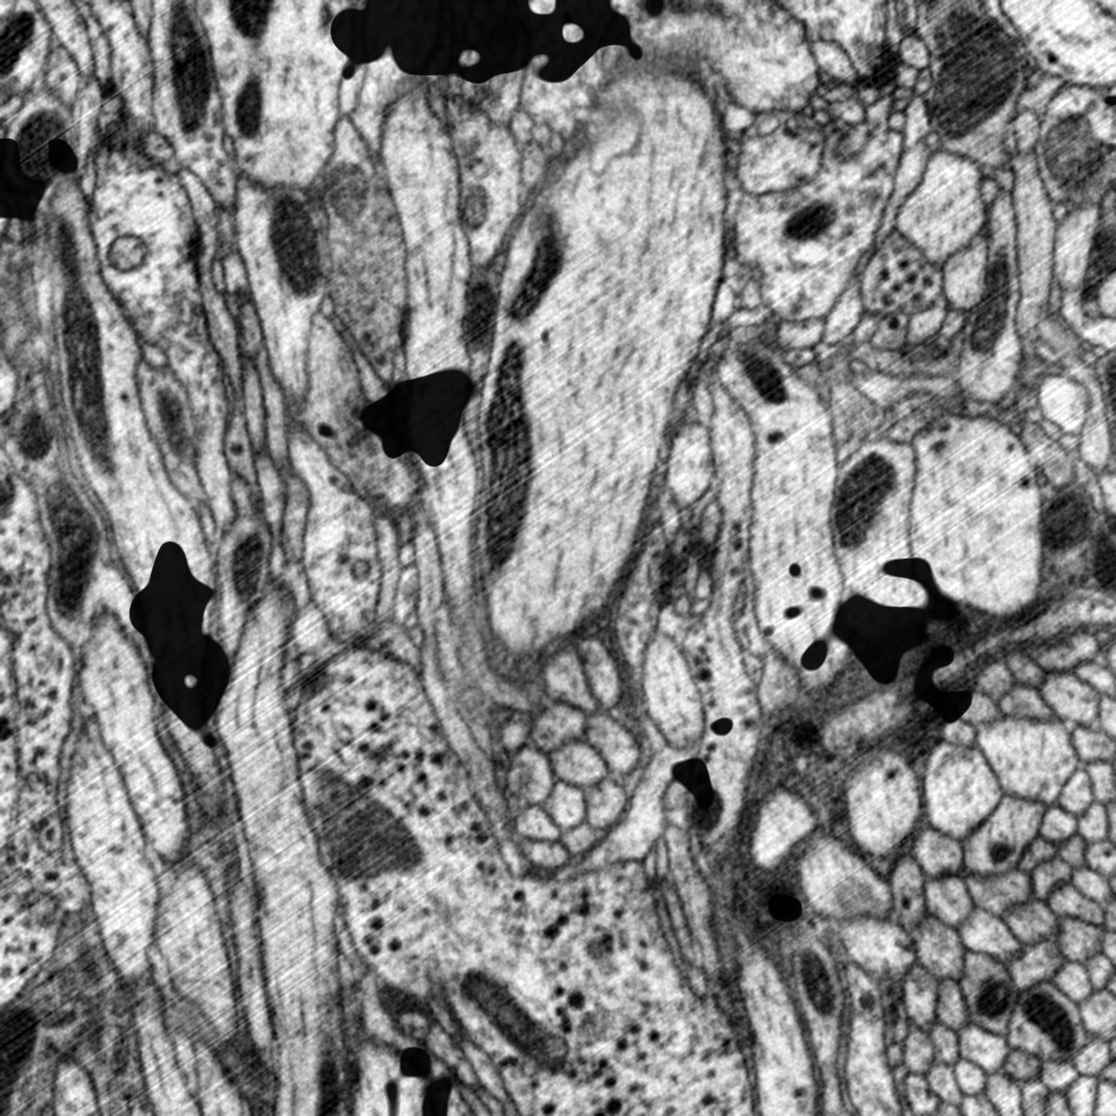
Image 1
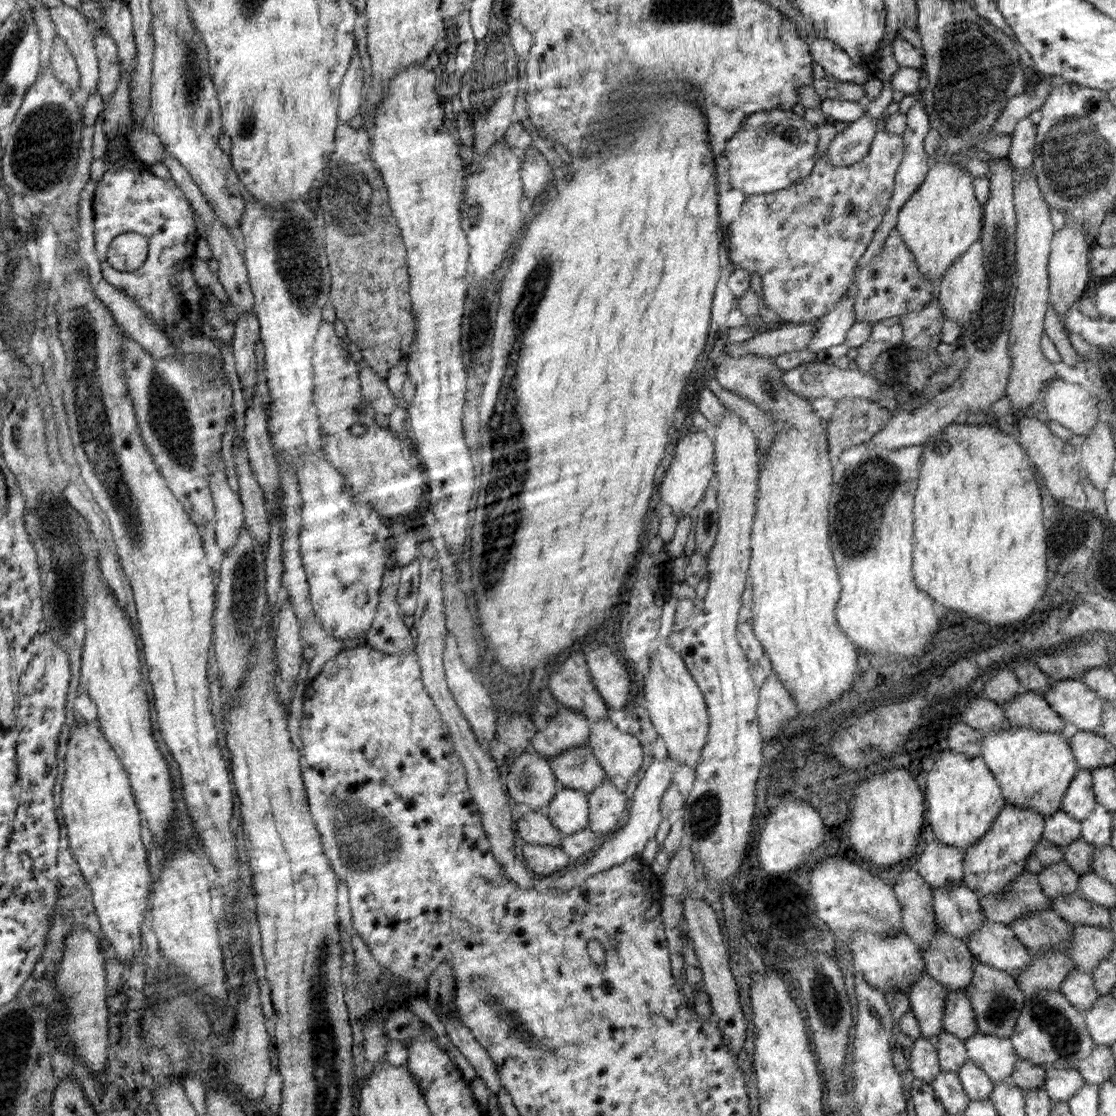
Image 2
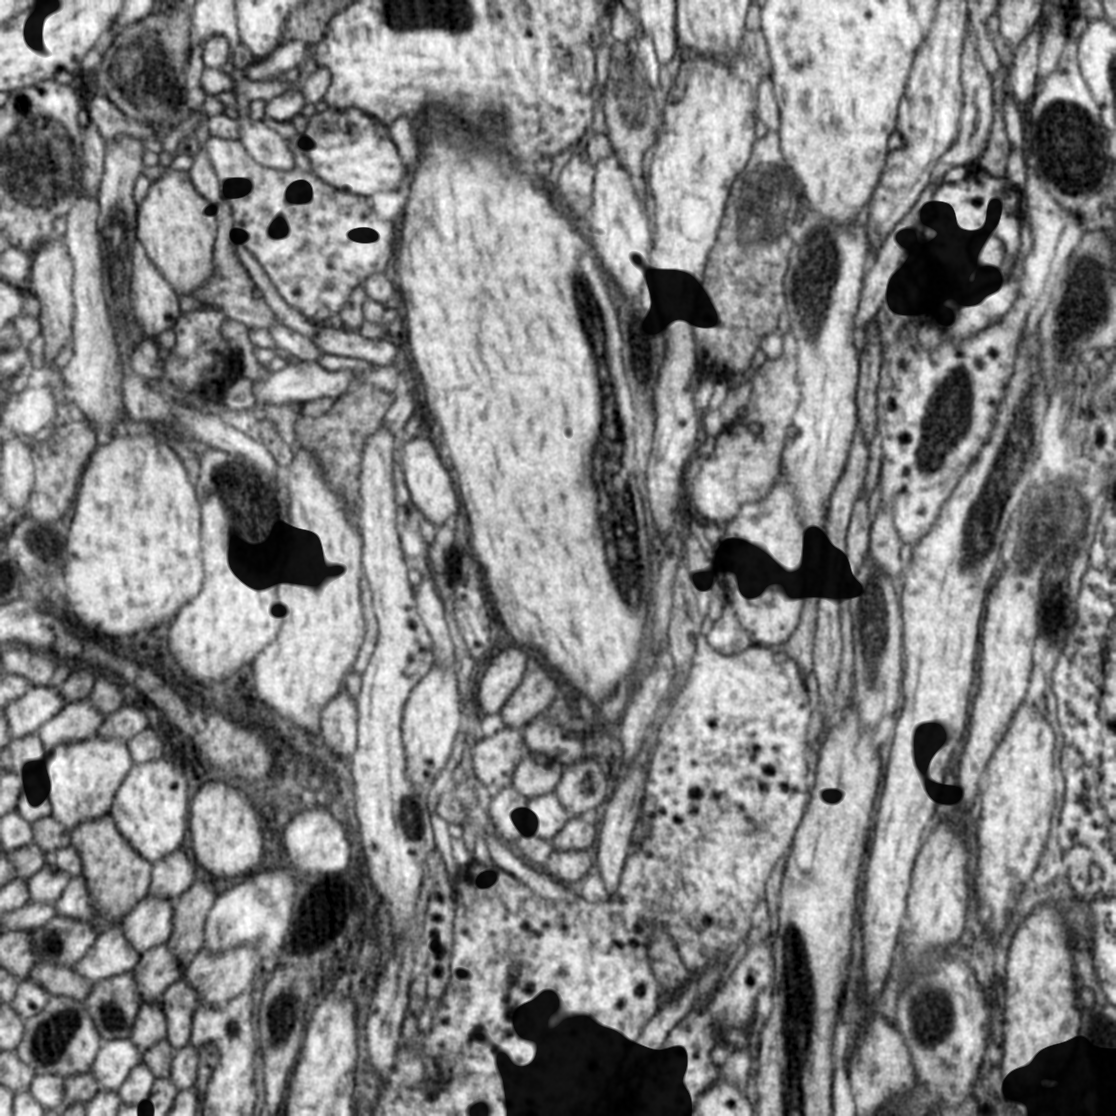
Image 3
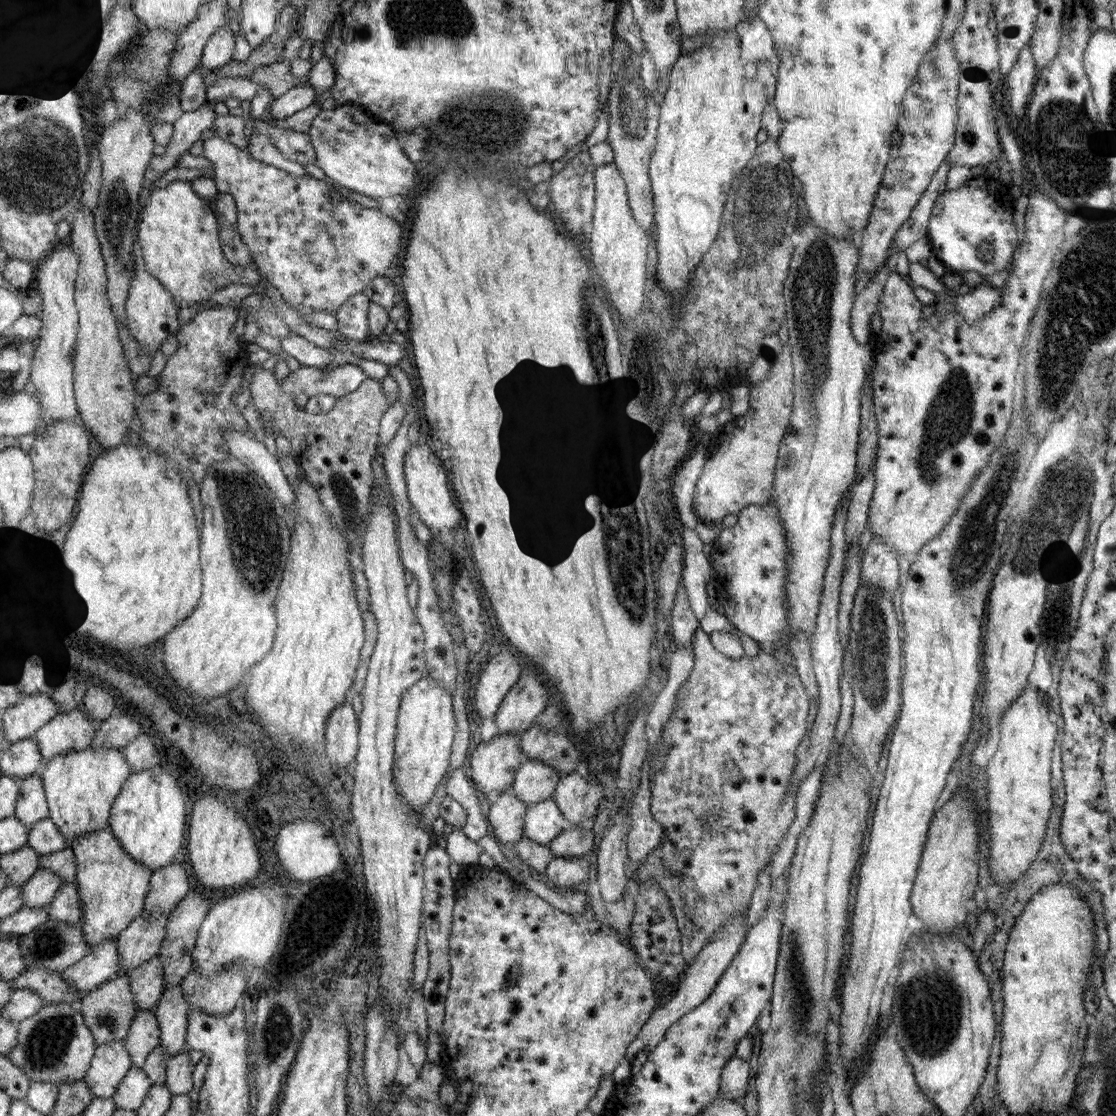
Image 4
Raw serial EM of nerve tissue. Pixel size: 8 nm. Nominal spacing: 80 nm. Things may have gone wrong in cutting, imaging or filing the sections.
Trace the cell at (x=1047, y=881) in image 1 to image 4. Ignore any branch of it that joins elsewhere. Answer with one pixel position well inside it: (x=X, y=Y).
(x=42, y=887)

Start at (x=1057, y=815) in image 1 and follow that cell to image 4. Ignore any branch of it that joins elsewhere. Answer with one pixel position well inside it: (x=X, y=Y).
(x=44, y=839)

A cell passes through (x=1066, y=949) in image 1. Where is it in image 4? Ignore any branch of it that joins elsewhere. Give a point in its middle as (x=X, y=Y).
(x=4, y=960)

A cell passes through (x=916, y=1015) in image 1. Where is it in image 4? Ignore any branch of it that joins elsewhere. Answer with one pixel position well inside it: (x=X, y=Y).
(x=172, y=1009)

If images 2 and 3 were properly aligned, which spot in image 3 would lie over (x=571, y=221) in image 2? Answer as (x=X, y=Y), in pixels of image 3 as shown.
(x=544, y=221)

